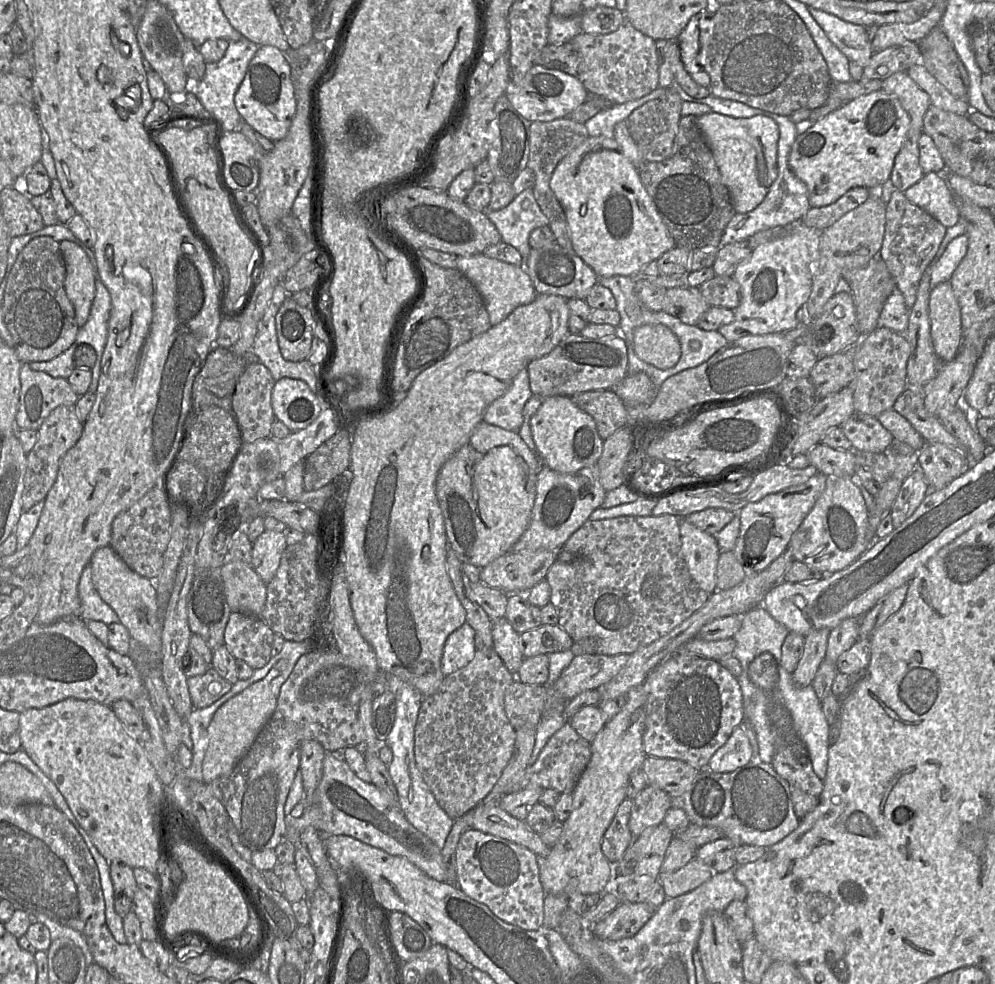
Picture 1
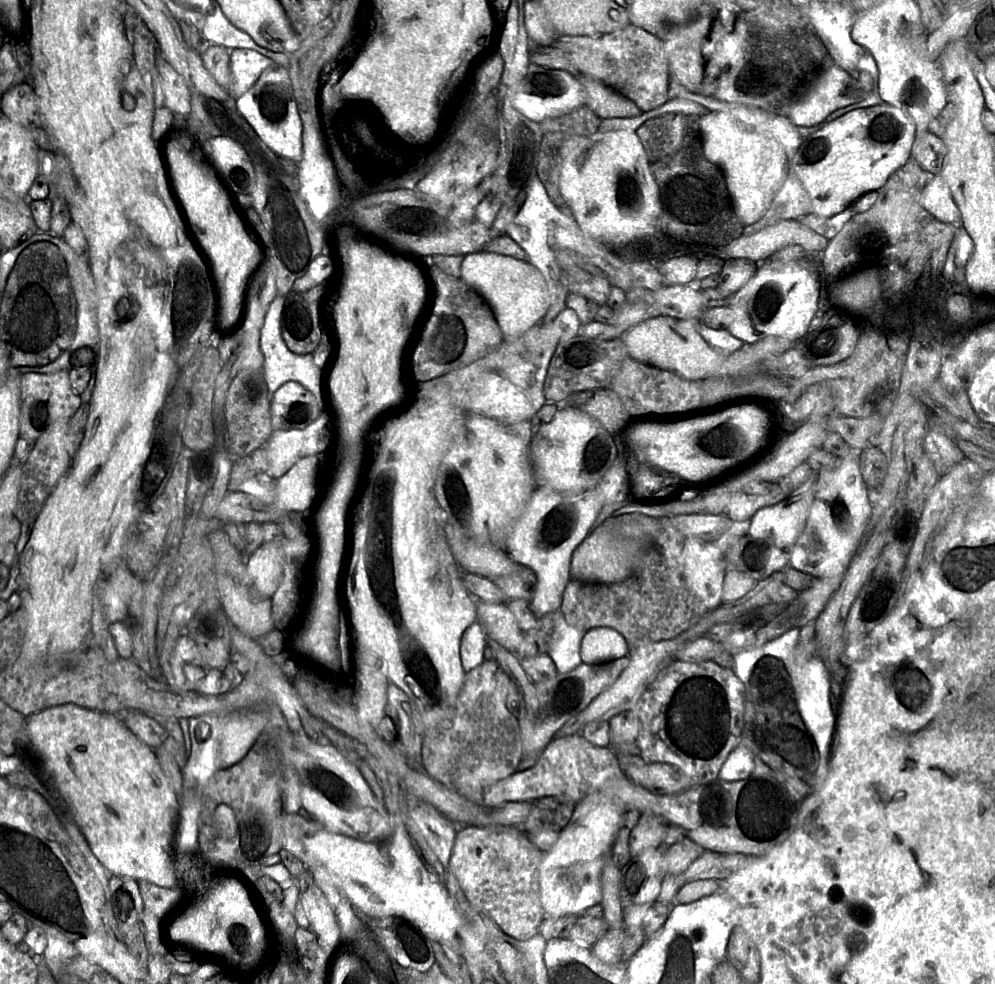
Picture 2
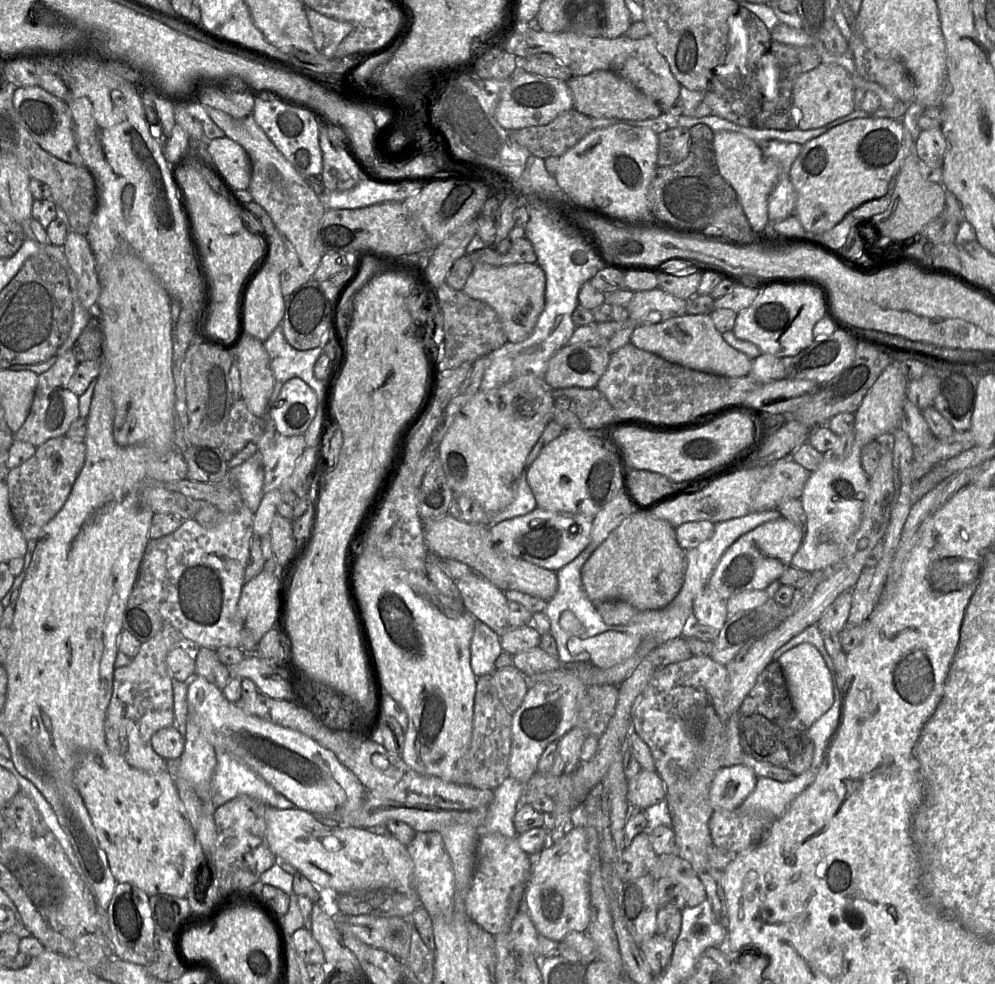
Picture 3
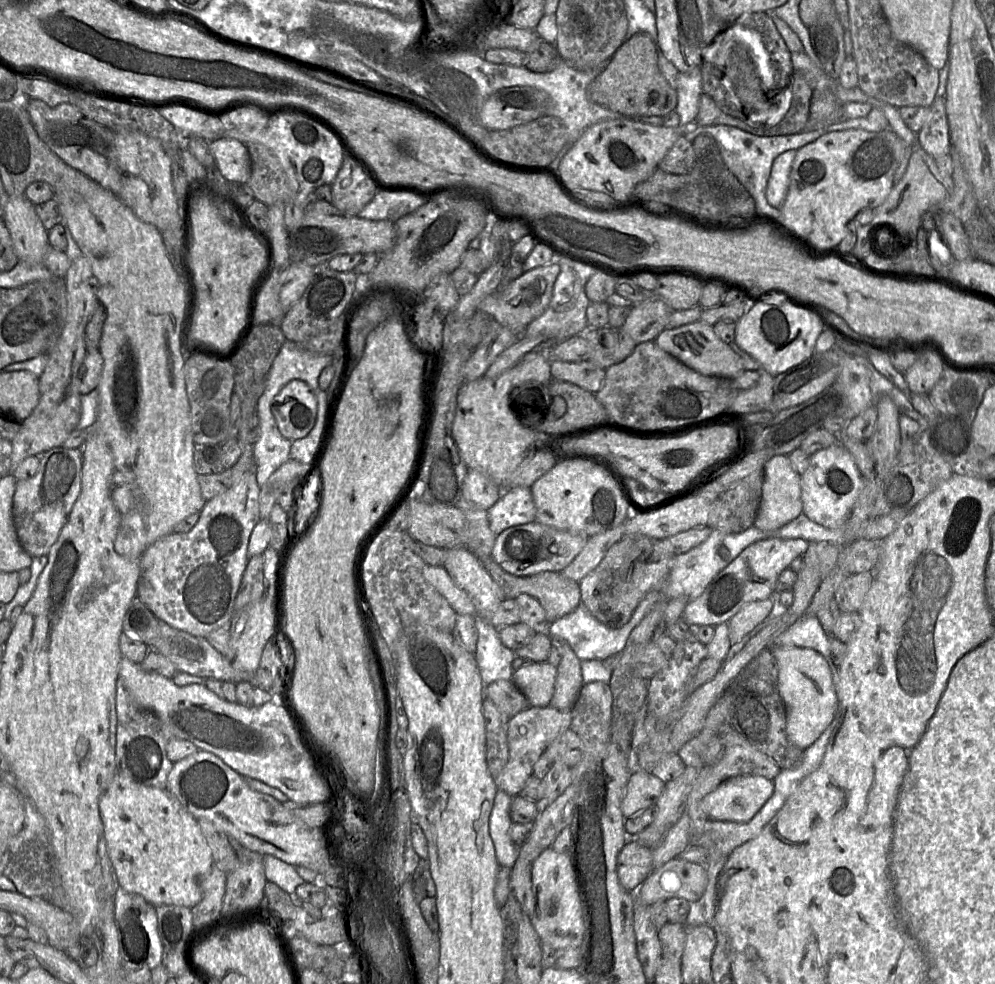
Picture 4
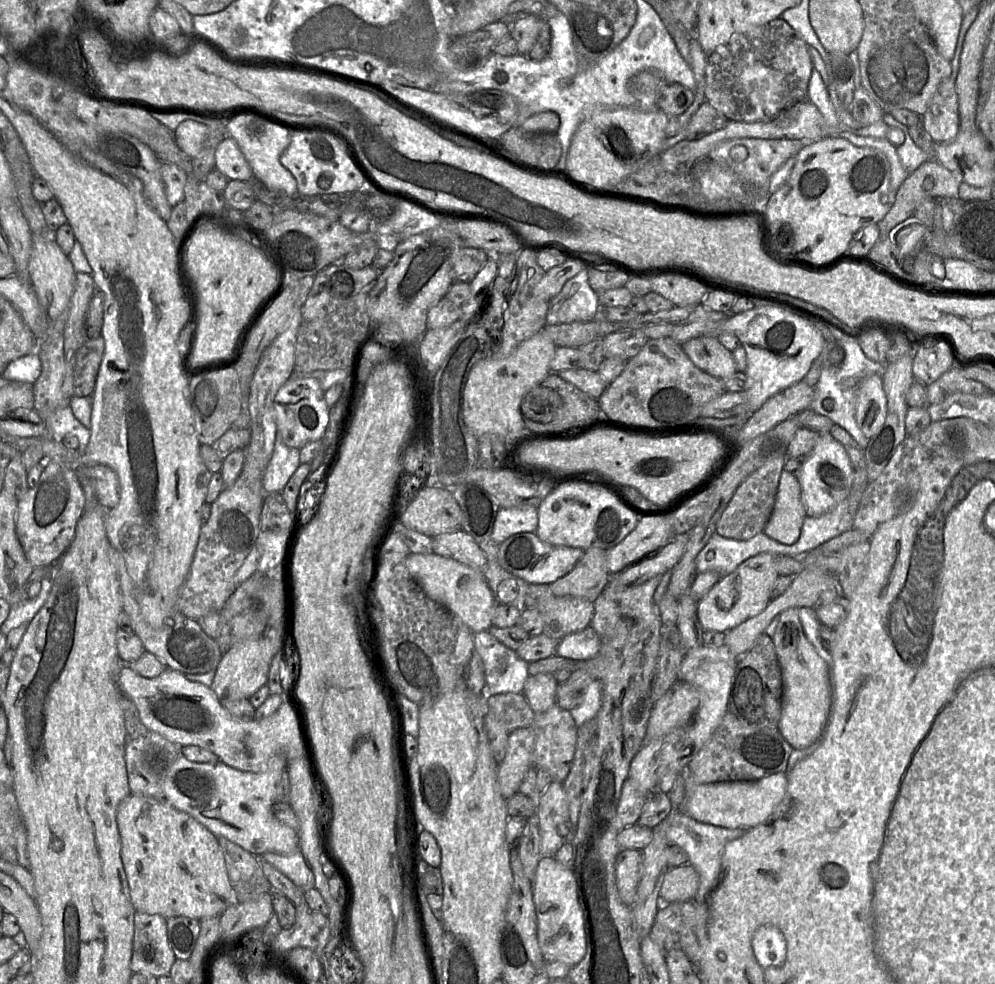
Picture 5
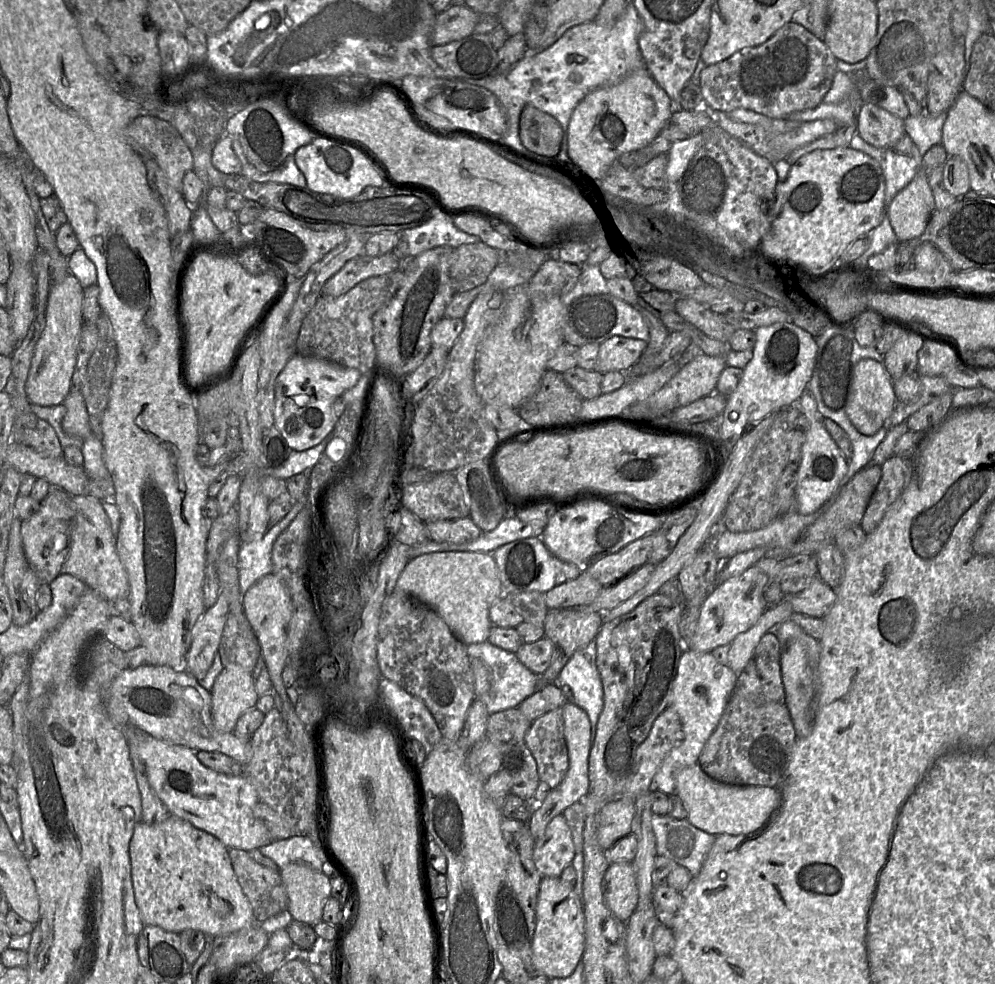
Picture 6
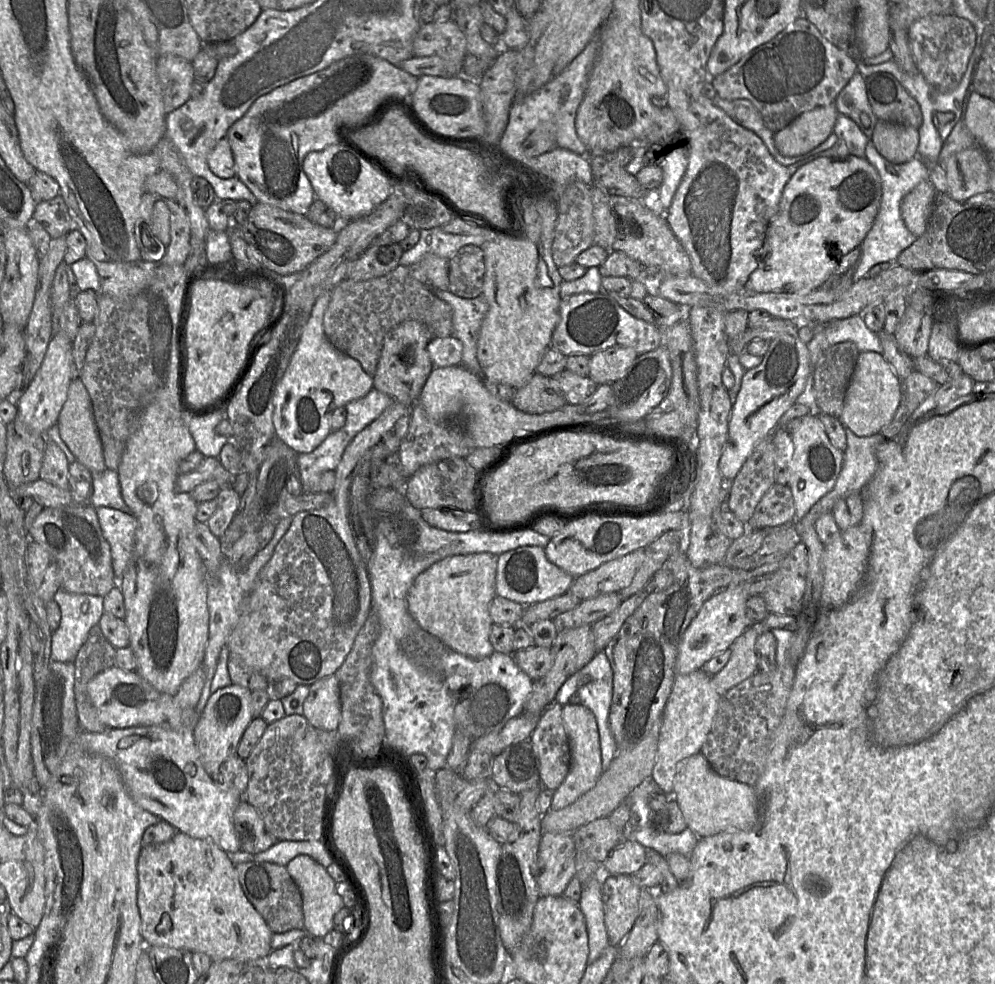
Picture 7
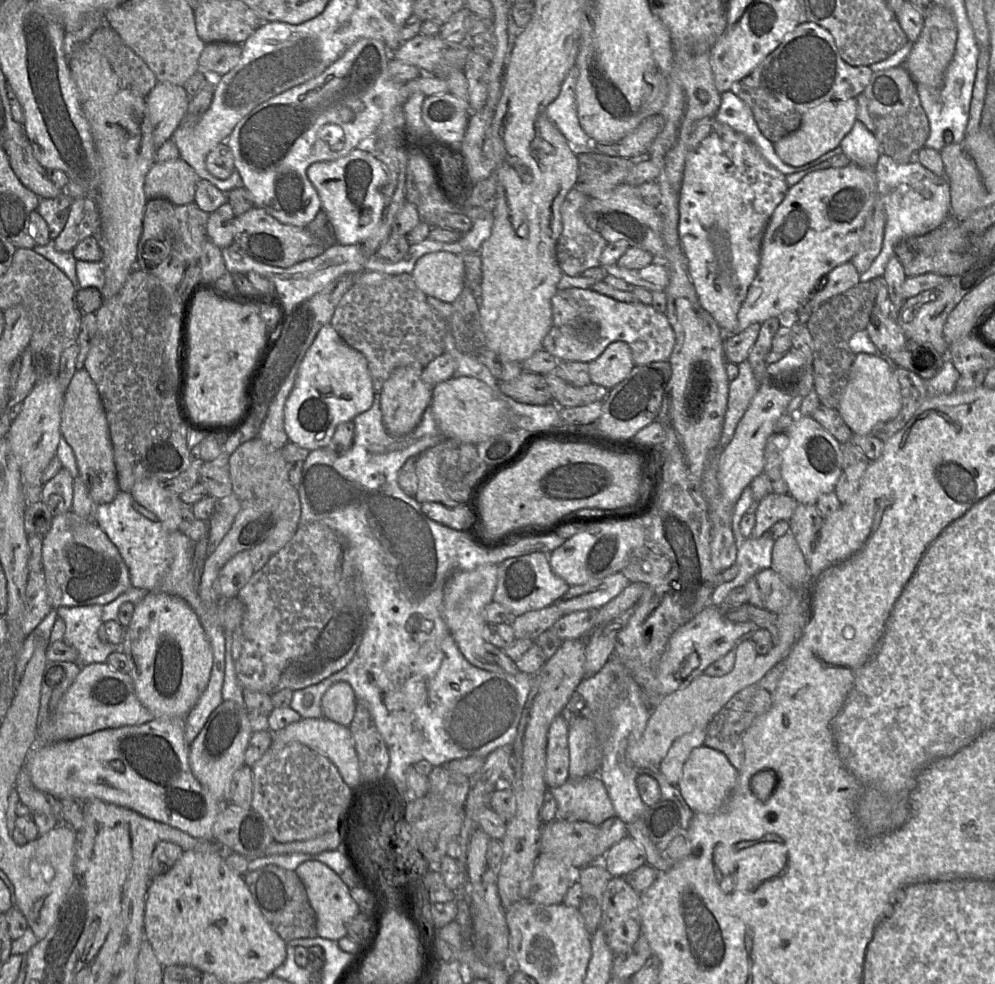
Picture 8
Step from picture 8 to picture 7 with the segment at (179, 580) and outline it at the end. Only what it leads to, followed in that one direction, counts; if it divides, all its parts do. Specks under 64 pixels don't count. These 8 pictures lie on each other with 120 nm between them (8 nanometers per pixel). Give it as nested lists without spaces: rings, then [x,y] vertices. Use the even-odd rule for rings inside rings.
[[[109,507],[96,508],[96,512],[111,549],[114,574],[120,580],[134,555],[138,521],[134,515]]]

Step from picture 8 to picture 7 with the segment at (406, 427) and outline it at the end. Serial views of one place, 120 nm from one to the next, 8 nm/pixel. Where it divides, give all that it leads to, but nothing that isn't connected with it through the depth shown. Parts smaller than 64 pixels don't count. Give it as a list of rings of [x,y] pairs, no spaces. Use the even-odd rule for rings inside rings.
[[[408,320],[396,327],[383,344],[376,373],[373,376],[374,388],[393,401],[414,405],[435,368],[427,351],[427,345],[431,340],[431,332],[420,321]]]

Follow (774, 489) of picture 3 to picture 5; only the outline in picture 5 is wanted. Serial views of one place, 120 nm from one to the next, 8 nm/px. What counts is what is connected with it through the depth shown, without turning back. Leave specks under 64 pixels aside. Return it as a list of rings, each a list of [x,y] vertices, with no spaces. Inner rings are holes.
[[[783,470],[774,508],[763,532],[780,543],[794,544],[799,539],[806,515],[798,478]]]

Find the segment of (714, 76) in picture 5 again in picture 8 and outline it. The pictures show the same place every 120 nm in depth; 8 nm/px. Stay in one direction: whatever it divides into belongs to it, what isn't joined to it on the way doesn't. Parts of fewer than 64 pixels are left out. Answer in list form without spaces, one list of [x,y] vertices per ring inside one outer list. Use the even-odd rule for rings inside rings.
[[[807,21],[798,24],[754,70],[735,82],[730,91],[744,101],[752,110],[761,133],[772,143],[797,130],[803,115],[823,102],[856,98],[866,89],[873,71],[869,66],[852,66],[840,55],[832,34],[822,26]]]

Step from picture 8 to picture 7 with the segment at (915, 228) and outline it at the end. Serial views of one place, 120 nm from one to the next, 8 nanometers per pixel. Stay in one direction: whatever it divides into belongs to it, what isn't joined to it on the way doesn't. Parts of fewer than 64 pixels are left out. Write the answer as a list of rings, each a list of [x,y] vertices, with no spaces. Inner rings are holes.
[[[868,142],[866,145],[865,158],[877,170],[881,181],[882,193],[878,213],[872,227],[860,245],[861,254],[857,263],[849,269],[847,273],[841,276],[832,276],[821,288],[847,290],[853,283],[866,277],[866,274],[876,264],[895,262],[899,254],[917,239],[917,237],[907,229],[901,217],[900,205],[902,199],[911,190],[920,182],[929,178],[928,165],[918,156],[903,164],[893,164],[879,153],[871,142]]]

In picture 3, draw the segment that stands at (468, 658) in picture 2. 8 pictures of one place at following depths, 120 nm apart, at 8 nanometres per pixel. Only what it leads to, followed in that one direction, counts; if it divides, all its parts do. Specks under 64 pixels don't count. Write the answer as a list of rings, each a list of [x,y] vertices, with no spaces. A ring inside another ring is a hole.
[[[475,619],[470,650],[471,668],[477,678],[491,675],[496,669],[496,659],[504,651],[501,645],[501,637],[478,619]]]

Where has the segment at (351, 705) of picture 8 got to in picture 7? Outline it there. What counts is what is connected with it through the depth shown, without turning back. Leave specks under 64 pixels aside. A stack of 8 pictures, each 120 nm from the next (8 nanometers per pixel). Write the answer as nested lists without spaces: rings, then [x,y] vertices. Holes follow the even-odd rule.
[[[335,674],[312,685],[303,704],[303,716],[316,729],[337,731],[341,718],[340,686]]]

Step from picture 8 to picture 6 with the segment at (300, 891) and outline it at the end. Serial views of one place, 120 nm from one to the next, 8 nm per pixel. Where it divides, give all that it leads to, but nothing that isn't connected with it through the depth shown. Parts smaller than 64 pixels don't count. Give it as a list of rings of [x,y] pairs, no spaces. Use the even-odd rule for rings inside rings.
[[[230,848],[228,854],[258,923],[287,910],[288,896],[280,870],[258,864],[245,850]]]

